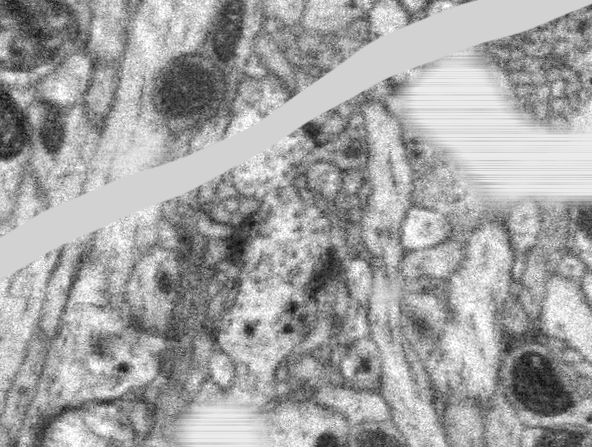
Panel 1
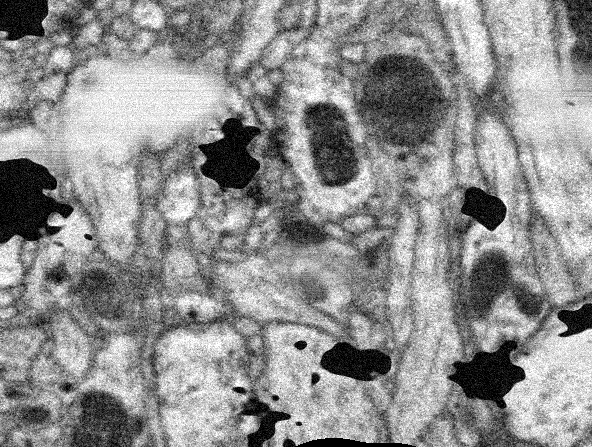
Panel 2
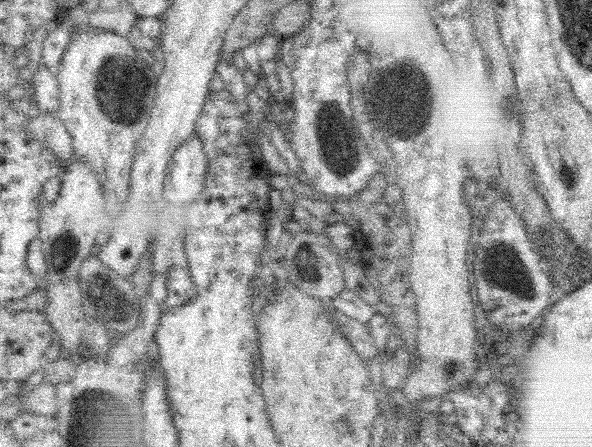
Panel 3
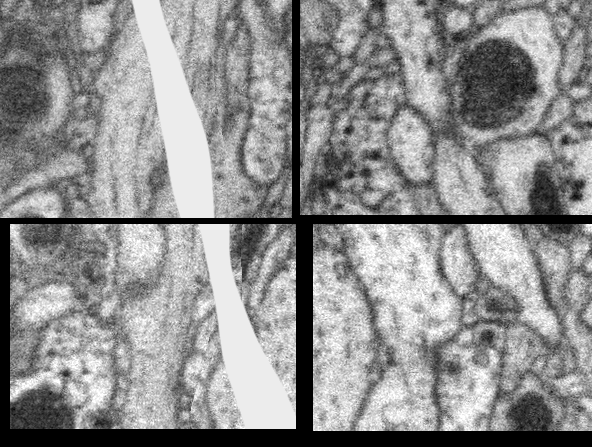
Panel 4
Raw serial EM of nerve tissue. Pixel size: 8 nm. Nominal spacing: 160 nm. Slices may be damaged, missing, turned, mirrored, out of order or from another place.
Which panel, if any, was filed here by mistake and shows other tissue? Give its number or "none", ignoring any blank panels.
none

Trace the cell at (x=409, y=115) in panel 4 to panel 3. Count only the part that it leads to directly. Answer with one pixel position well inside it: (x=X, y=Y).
(x=183, y=183)

